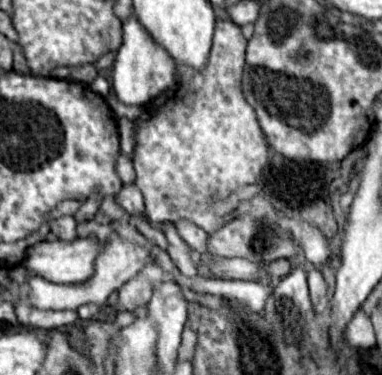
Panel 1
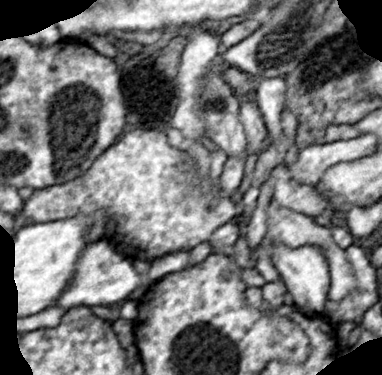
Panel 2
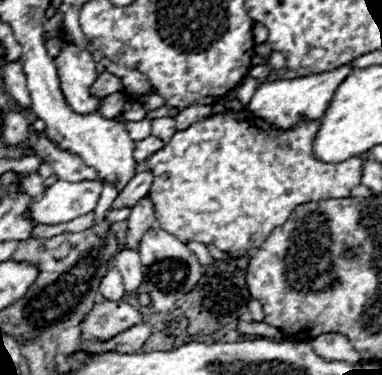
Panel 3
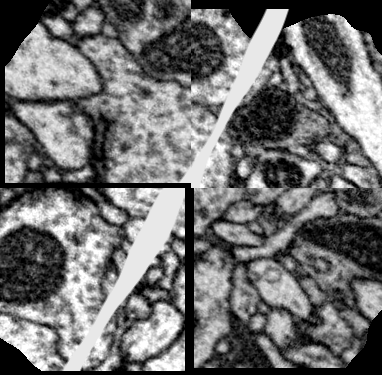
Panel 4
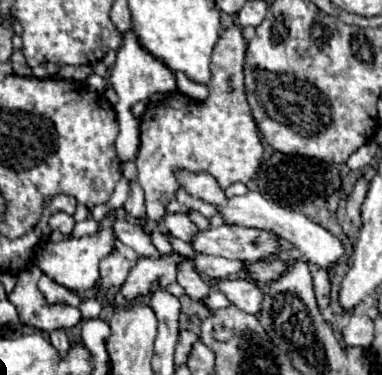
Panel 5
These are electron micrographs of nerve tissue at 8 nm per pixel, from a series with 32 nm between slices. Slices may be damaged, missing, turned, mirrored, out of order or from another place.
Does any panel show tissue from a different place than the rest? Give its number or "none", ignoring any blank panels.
none

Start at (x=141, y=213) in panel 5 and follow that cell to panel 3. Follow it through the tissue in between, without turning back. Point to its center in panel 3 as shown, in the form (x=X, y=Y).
(x=164, y=128)

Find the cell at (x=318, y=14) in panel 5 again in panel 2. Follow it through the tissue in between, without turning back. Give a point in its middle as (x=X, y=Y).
(x=48, y=112)

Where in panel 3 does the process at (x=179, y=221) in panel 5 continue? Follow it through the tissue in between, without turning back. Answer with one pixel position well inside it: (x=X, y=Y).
(x=142, y=217)

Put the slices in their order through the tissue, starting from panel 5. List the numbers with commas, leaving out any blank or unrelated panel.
5, 2, 1, 4, 3

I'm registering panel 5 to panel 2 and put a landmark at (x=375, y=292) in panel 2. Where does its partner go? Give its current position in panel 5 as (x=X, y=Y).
(x=29, y=325)

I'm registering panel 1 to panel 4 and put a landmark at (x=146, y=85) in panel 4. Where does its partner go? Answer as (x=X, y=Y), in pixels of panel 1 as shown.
(x=232, y=93)

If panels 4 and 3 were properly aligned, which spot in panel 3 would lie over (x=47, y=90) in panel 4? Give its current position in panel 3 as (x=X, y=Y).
(x=334, y=111)

